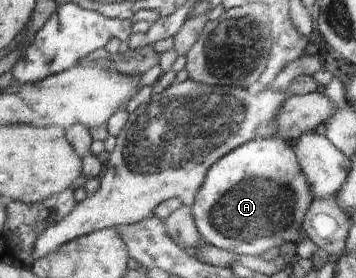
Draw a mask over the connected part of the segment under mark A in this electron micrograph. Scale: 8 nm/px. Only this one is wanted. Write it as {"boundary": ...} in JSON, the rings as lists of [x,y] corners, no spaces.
{"boundary":[[[275,136],[248,142],[219,161],[210,170],[193,212],[199,230],[208,243],[236,255],[263,257],[280,249],[287,242],[297,243],[314,202],[312,184],[302,168],[295,144]]]}

